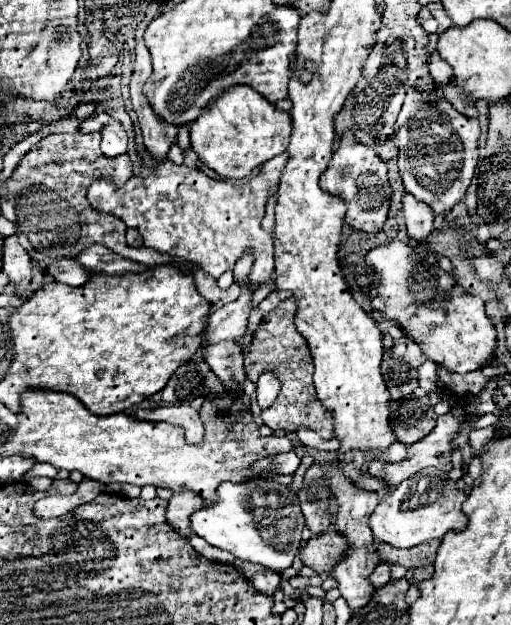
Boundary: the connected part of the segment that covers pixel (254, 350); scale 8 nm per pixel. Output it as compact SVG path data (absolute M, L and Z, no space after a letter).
M295 298L283 300L275 310L263 316L259 328L253 334L249 346L245 346L245 372L249 380L257 380L263 372L273 372L281 380L281 392L275 404L261 412L265 424L273 430L295 432L301 426L315 430L323 440L333 438L333 418L331 412L325 410L321 400L315 394L313 386L313 362L311 352L307 350L307 340L297 332L295 326Z

